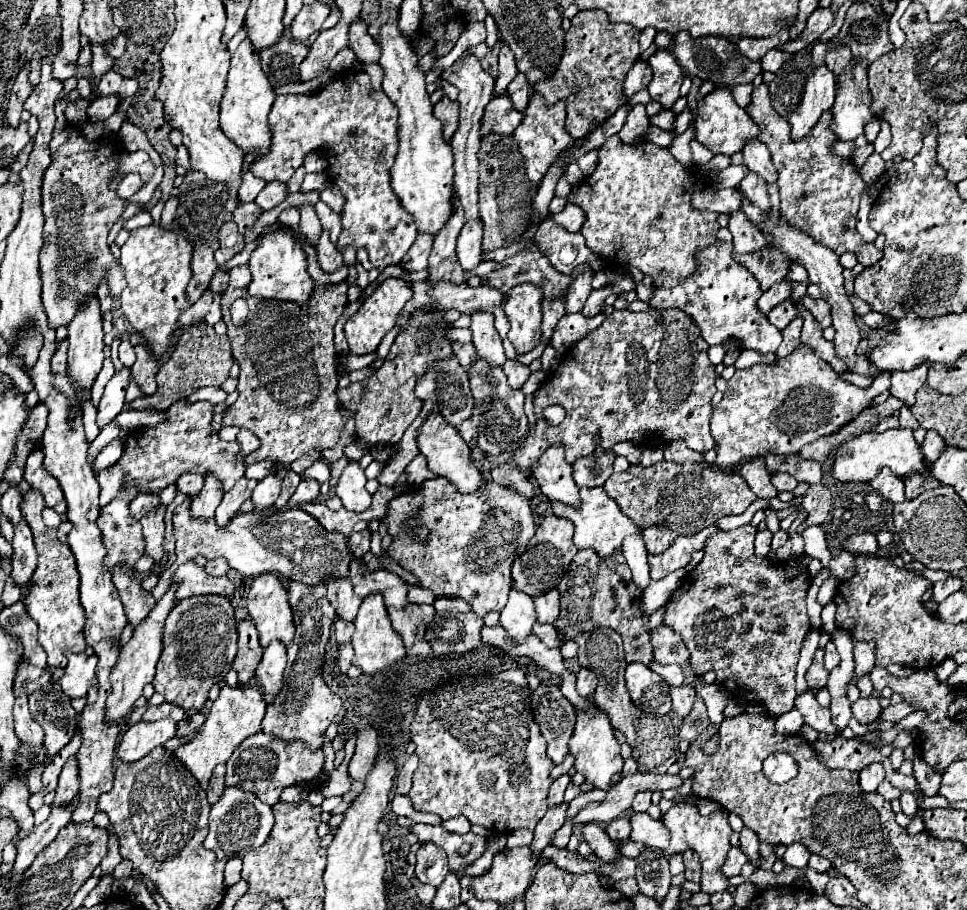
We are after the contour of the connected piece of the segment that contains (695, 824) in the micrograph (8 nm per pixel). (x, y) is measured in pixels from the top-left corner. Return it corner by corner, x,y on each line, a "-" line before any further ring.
678,803
674,805
668,813
664,813
662,817
664,825
670,831
670,845
664,849
664,855
672,855
672,853
682,853
686,849
692,849
700,855
700,863
702,863
702,881
700,881
700,891
702,893
718,893
718,891
726,891
728,889
728,879
722,873
722,865
726,859
726,853
730,849
730,825
728,825
728,811
726,809
716,809
714,813
702,817
692,805
688,803

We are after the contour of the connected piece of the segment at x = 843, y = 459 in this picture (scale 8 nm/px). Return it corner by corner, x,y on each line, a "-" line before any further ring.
888,429
884,433
868,431
862,433
846,443
842,443
836,449
836,461
834,461
834,477
844,483
860,483
860,481
870,481
874,479
884,467
888,467
894,475
900,479
908,475
920,475
922,479
932,475
932,465
924,459
922,455
922,445
914,439
912,429

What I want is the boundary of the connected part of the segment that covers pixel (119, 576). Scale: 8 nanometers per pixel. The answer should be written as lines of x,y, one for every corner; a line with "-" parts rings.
134,569
114,571
112,583
118,589
120,601
124,605
126,617
128,617
128,625
132,625
136,629
146,619
146,615
152,611
152,607
156,605
156,599
152,597
150,591
144,591
140,587
138,579
132,579
132,573
134,573

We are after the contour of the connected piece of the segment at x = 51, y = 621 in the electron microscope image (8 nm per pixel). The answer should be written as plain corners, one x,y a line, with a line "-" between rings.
30,491
24,495
22,513
34,533
34,545
38,551
38,567
32,575
32,589
26,595
26,611
38,623
38,643
48,653
48,665
64,669
70,653
82,653
86,649
84,641
84,625
86,617
80,603
79,573
76,561
68,545
62,545
56,539
56,529
50,529
42,521
42,509
46,507
40,491

